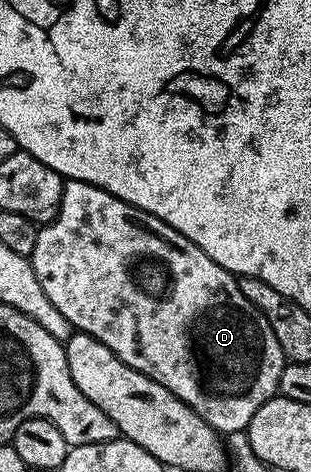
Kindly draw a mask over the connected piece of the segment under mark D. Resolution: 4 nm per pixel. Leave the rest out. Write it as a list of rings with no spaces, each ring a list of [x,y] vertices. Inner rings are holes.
[[[64,180],[63,194],[57,215],[39,229],[37,247],[33,247],[29,260],[37,275],[37,283],[41,283],[41,291],[45,291],[49,303],[53,303],[53,307],[57,307],[57,311],[61,311],[61,315],[65,315],[72,330],[93,335],[93,339],[97,339],[102,345],[109,347],[109,351],[113,351],[113,355],[117,355],[117,359],[121,359],[121,363],[141,371],[141,375],[161,383],[161,387],[173,391],[173,395],[177,395],[177,399],[181,399],[193,411],[197,411],[197,415],[201,415],[201,419],[205,419],[205,423],[209,423],[209,427],[213,427],[221,435],[242,434],[253,419],[253,415],[257,415],[257,407],[261,407],[270,397],[279,393],[279,380],[285,364],[281,343],[277,343],[277,335],[273,335],[273,327],[269,327],[269,319],[265,319],[265,315],[261,315],[261,311],[257,311],[257,307],[253,307],[253,303],[249,303],[249,299],[245,299],[236,274],[230,273],[225,267],[221,267],[216,261],[209,259],[209,255],[205,255],[205,251],[201,251],[189,239],[185,239],[185,235],[181,235],[173,227],[169,227],[169,223],[117,199],[109,191],[84,181]],[[138,261],[154,263],[163,272],[166,277],[166,288],[162,292],[147,290],[145,284],[137,276],[136,270],[131,270]]]

